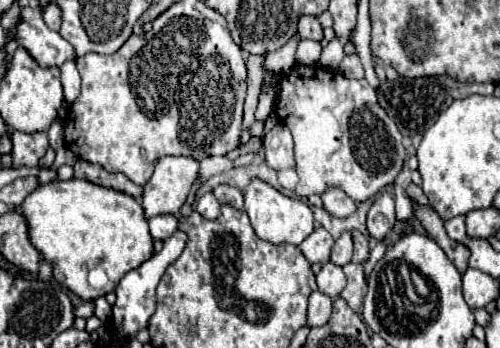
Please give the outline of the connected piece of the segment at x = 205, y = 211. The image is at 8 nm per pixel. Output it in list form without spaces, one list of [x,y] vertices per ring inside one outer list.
[[[207,192],[207,194],[203,194],[203,196],[197,200],[195,210],[197,210],[203,218],[213,220],[213,218],[219,216],[219,206],[221,206],[221,204],[217,202],[217,198],[215,198],[211,192]]]

